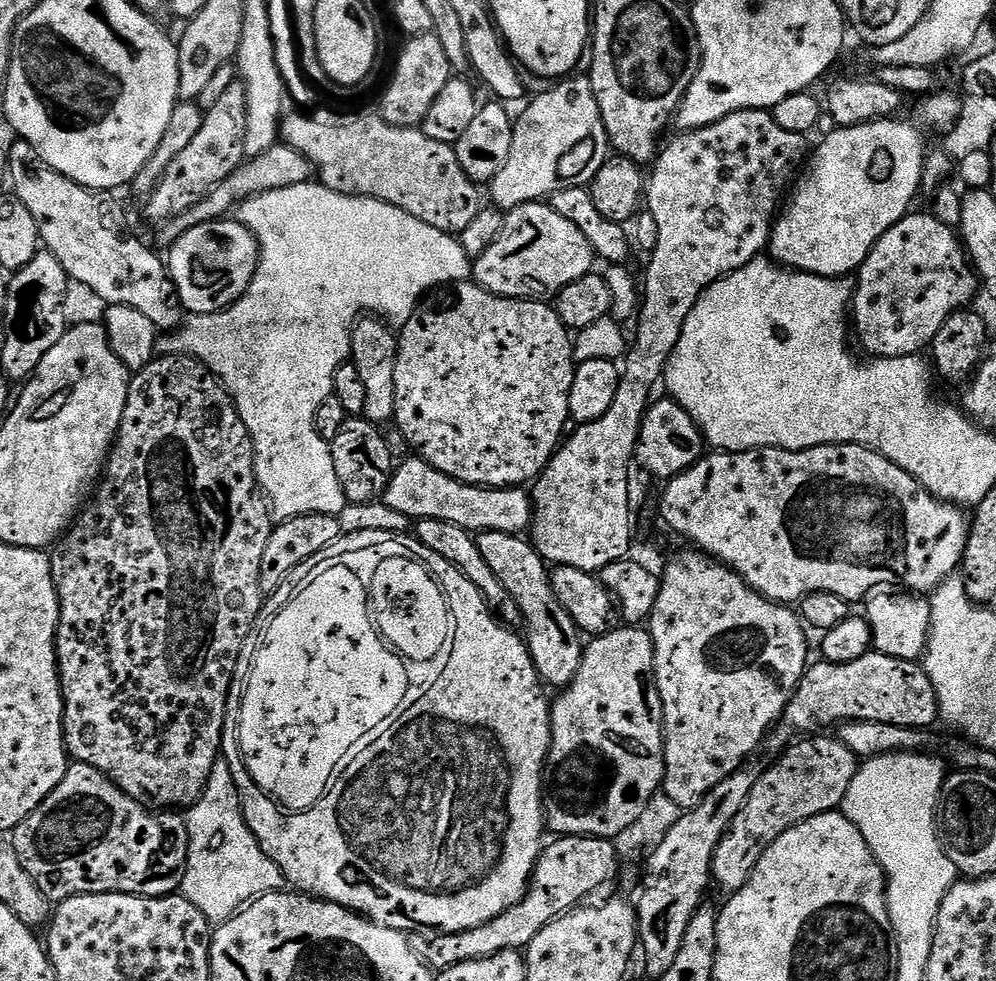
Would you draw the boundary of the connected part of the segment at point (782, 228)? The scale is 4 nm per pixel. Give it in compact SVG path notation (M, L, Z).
M900 119L871 120L868 124L855 124L849 128L837 127L835 132L827 133L823 137L824 141L817 148L815 145L810 159L803 165L802 171L799 173L794 187L791 189L790 199L783 205L782 211L776 217L776 223L772 226L770 256L777 265L797 272L809 272L815 276L830 276L833 278L851 277L866 262L868 252L878 242L878 238L882 238L882 234L886 234L886 230L890 230L890 226L894 226L902 217L909 215L910 209L913 207L913 205L911 206L912 199L915 198L916 191L921 191L922 188L926 151L924 152L923 134L910 121Z

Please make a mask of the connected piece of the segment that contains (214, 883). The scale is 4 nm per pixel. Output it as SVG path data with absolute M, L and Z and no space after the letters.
M223 758L216 761L206 782L206 790L198 802L187 809L186 819L188 865L182 895L198 906L213 925L229 920L256 897L266 892L279 892L285 887L280 867L266 858L262 846L258 846L258 838L254 838L250 826L246 826L238 786L234 786L234 774L230 774L230 766Z

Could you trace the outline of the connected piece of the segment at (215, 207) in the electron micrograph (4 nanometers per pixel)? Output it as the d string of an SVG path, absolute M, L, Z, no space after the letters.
M277 142L270 146L270 150L245 159L244 163L238 166L238 170L234 170L234 174L230 174L226 182L218 182L218 186L214 186L214 190L210 190L210 194L206 194L206 198L202 198L198 206L190 206L186 214L178 214L172 220L165 220L159 225L157 232L160 233L157 234L156 240L161 244L161 249L167 250L175 240L182 238L182 234L186 234L186 230L211 220L225 219L229 214L235 213L242 202L258 194L266 194L270 190L286 190L290 186L302 186L309 183L313 176L313 166L306 157L298 154L298 150L294 150L289 144Z

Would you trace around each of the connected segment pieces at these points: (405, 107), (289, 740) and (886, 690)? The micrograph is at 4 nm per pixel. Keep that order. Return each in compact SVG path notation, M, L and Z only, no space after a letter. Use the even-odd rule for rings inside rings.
M435 34L414 36L403 42L404 49L396 60L392 81L380 100L378 115L390 126L414 128L423 125L426 110L430 110L434 98L438 98L442 86L446 86L446 82L453 79L454 73L445 52L442 51L442 42L438 42Z
M335 564L321 572L321 578L311 583L311 587L302 594L293 596L292 601L286 605L277 616L267 621L268 629L263 629L265 638L264 652L259 655L256 663L256 673L252 676L252 685L248 689L247 704L244 708L243 740L245 756L248 758L249 767L252 768L253 776L260 781L260 784L269 789L276 798L276 804L289 813L306 812L323 798L324 784L328 781L328 773L335 767L340 756L350 748L364 732L374 728L380 720L384 720L402 700L404 687L407 687L407 677L400 668L399 661L393 660L384 648L380 647L380 641L376 635L371 633L371 625L374 620L368 607L368 591L364 583L355 579L356 570L346 564Z
M869 650L862 658L854 658L854 662L819 663L813 663L805 671L782 717L783 723L797 728L800 734L816 734L827 729L824 728L827 724L839 726L845 720L886 722L925 730L937 723L940 714L938 698L930 678L917 661L890 658Z

